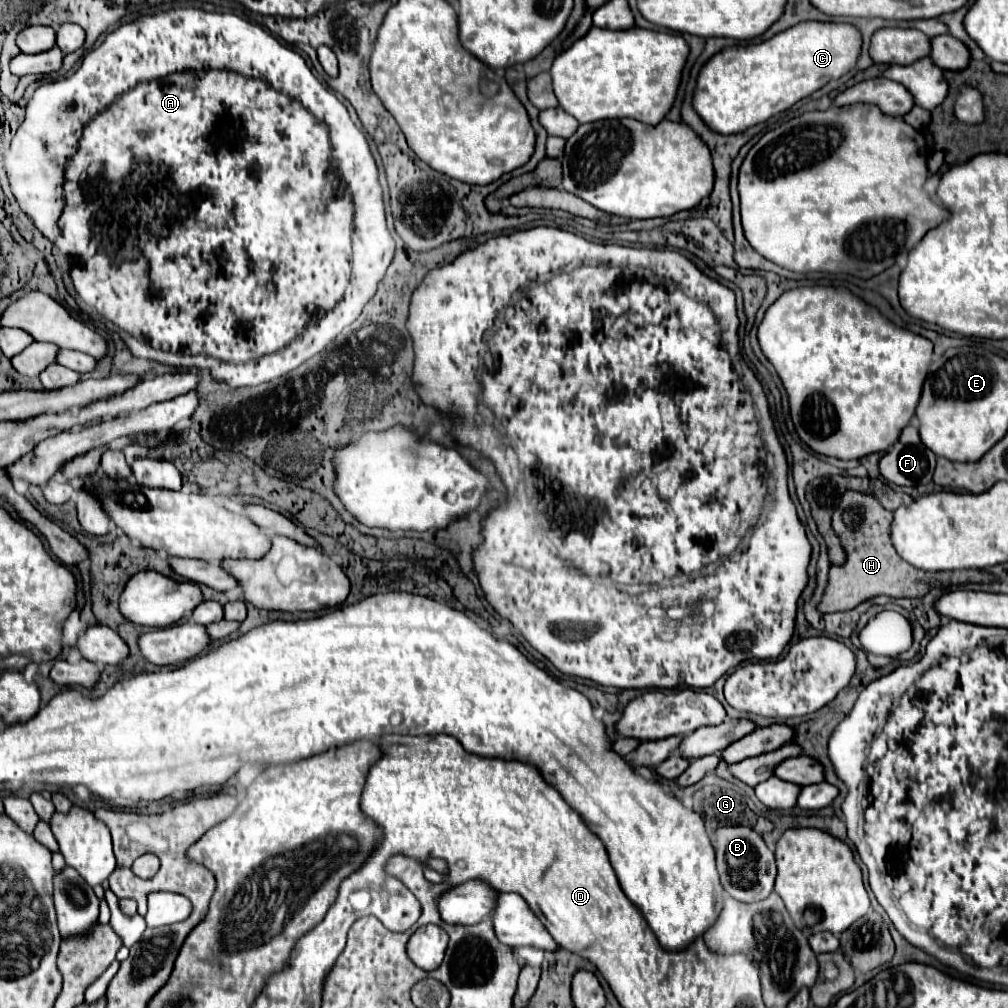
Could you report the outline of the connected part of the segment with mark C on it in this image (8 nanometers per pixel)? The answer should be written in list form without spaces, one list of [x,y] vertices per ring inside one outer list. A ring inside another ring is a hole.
[[[802,21],[768,41],[726,47],[702,67],[694,91],[694,109],[710,129],[722,135],[744,131],[790,109],[828,81],[846,75],[854,69],[860,49],[860,31],[850,23],[832,21]]]

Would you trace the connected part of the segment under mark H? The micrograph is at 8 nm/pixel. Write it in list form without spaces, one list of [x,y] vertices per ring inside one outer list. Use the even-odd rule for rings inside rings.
[[[850,491],[848,501],[850,503],[838,505],[840,509],[836,509],[834,517],[832,517],[832,527],[840,535],[842,547],[844,547],[848,559],[842,567],[830,569],[830,581],[828,581],[828,587],[826,587],[826,597],[818,605],[818,609],[822,613],[848,611],[848,609],[854,609],[856,605],[860,605],[860,603],[864,603],[872,597],[878,597],[878,595],[888,595],[892,599],[924,597],[932,587],[940,585],[938,575],[924,573],[924,571],[918,571],[916,567],[910,567],[910,563],[900,559],[900,555],[894,551],[894,545],[892,545],[892,539],[890,539],[890,519],[892,519],[890,511],[880,509],[878,501],[874,497],[862,495],[858,491]],[[848,505],[864,509],[860,529],[850,529],[850,527],[844,525],[842,511]]]

